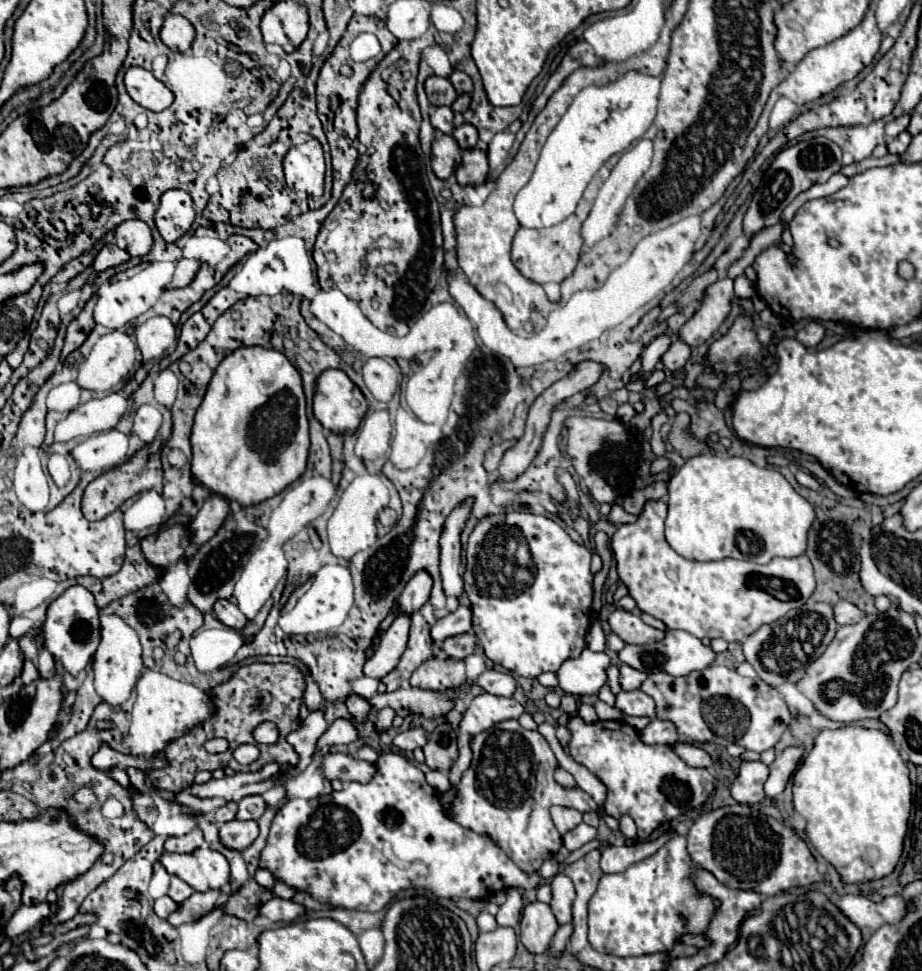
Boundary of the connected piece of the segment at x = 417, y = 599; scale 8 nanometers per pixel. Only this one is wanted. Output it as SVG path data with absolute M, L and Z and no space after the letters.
M420 569L404 587L398 603L400 603L400 613L414 613L418 611L430 597L432 589L432 577L426 569Z

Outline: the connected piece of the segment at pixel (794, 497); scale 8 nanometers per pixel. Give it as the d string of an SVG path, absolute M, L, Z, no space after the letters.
M696 455L668 481L666 541L686 559L742 559L766 565L772 557L798 557L806 551L814 507L774 469L760 469L741 457Z

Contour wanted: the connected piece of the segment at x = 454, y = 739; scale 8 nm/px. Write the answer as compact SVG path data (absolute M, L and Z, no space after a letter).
M440 723L428 737L424 745L426 765L436 771L448 773L458 759L458 733L450 723Z

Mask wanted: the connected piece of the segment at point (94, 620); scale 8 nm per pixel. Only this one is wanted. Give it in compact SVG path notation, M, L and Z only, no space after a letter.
M74 585L66 589L60 597L56 597L50 603L46 621L42 625L42 633L44 633L44 645L62 665L62 669L68 671L70 675L78 675L90 663L100 641L100 619L92 593L82 585Z

